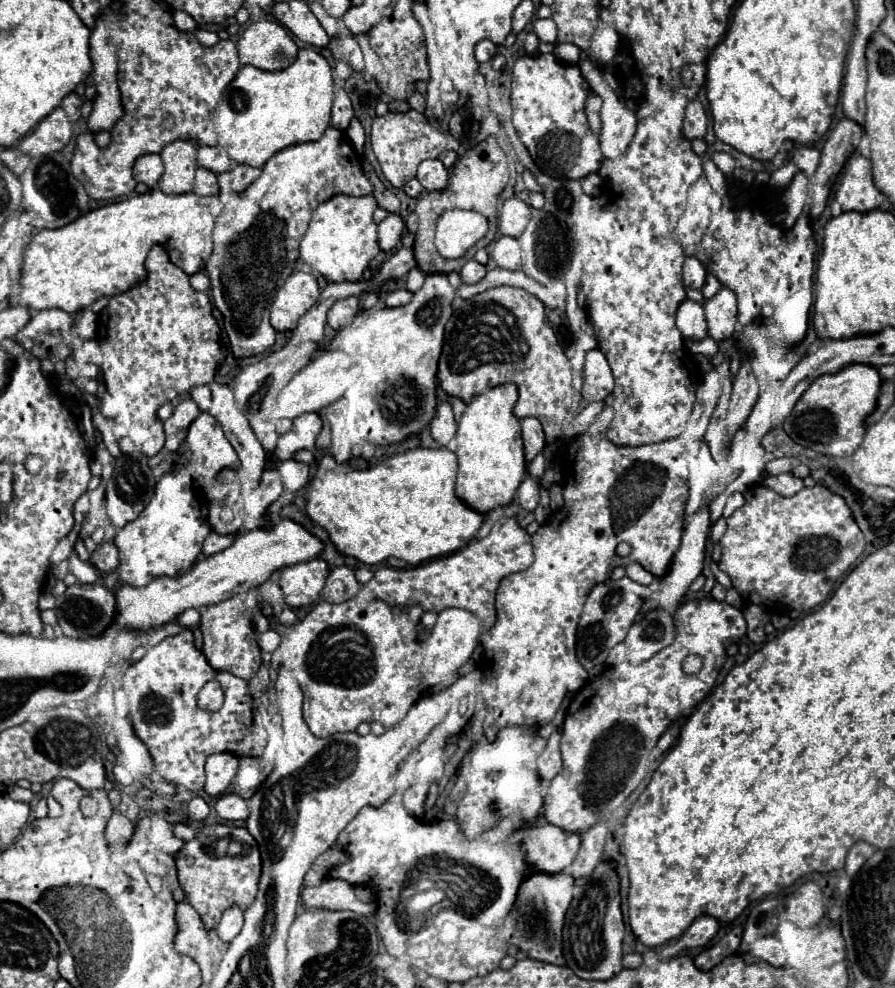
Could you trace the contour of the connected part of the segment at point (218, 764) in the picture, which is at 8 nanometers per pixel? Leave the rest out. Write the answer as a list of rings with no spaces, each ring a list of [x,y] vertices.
[[[212,754],[206,760],[206,784],[204,792],[218,798],[228,792],[238,770],[238,760],[232,754]]]

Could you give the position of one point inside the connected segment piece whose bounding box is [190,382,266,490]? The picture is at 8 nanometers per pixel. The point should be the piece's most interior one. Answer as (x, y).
(216, 398)

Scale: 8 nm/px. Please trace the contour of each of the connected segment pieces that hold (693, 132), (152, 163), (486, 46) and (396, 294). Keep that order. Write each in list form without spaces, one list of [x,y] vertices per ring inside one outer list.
[[[694,98],[686,106],[686,118],[684,118],[684,126],[682,126],[682,136],[692,142],[692,140],[698,140],[698,138],[704,138],[706,128],[708,128],[706,112],[704,112],[702,104]]]
[[[146,154],[138,158],[134,166],[134,178],[138,182],[146,182],[150,188],[160,184],[160,176],[164,176],[164,162],[158,154]]]
[[[480,40],[474,48],[474,60],[478,64],[484,64],[488,60],[492,60],[492,56],[496,54],[496,46],[490,40]]]
[[[398,288],[398,290],[394,290],[394,292],[390,292],[390,294],[386,296],[384,306],[388,306],[388,308],[396,308],[396,306],[402,306],[402,304],[410,302],[410,298],[412,298],[410,292],[406,292],[404,288]]]

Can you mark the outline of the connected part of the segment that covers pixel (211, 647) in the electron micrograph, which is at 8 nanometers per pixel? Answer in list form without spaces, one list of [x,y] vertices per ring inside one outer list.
[[[234,596],[234,598],[222,600],[220,604],[208,606],[200,614],[198,628],[200,628],[202,638],[204,638],[202,654],[206,656],[210,668],[214,672],[230,672],[230,674],[240,676],[244,680],[250,680],[258,672],[258,666],[262,662],[262,658],[260,658],[262,648],[258,644],[258,634],[256,634],[256,628],[254,628],[254,620],[246,612],[246,606],[244,606],[242,598]]]

